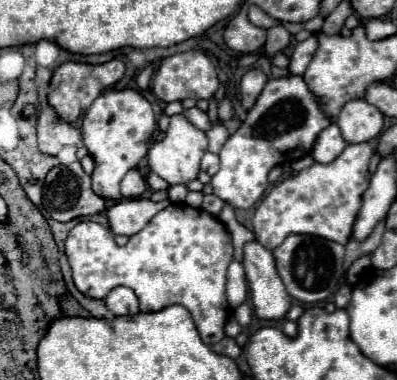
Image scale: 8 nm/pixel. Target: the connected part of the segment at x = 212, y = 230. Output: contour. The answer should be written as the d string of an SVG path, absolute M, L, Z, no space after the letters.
M171 202L165 210L155 214L141 232L131 236L125 246L115 244L115 236L107 226L83 220L69 232L65 240L65 254L73 270L75 286L83 296L103 300L115 286L127 286L139 298L141 312L157 312L171 304L181 304L191 312L193 322L205 344L211 346L225 338L223 328L227 318L231 316L225 296L225 284L227 284L227 266L233 260L233 242L225 224L207 210L193 208L185 202L179 204Z

